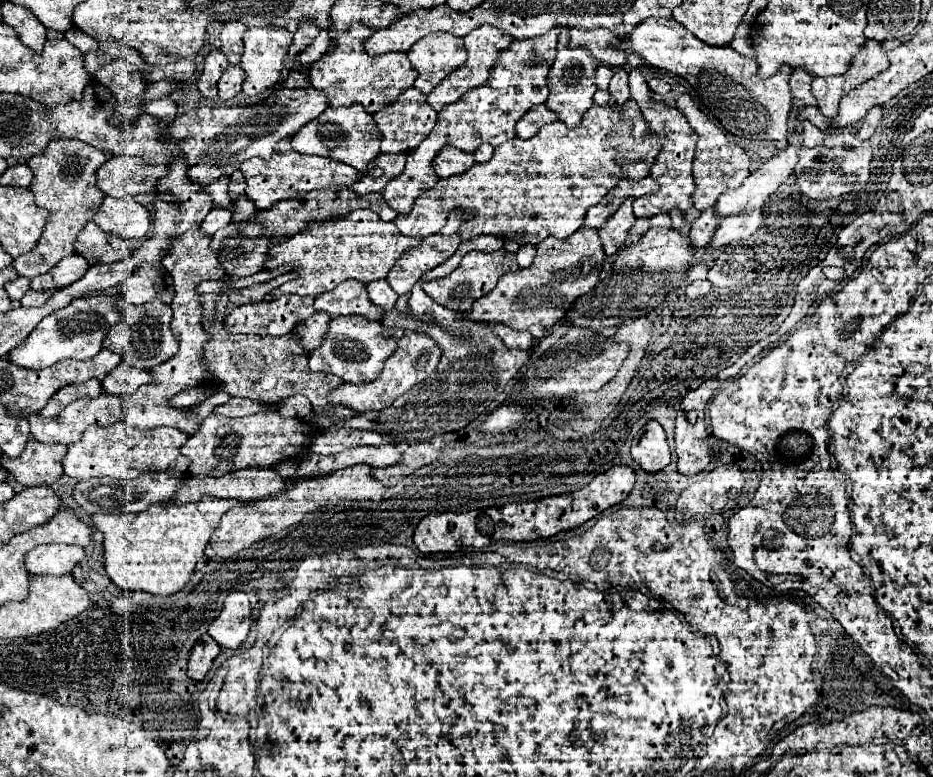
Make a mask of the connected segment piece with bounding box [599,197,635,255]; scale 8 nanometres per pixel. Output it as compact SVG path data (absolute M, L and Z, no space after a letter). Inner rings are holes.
M627 197L627 201L623 201L623 205L619 205L619 209L603 223L603 229L599 229L599 237L603 241L607 255L615 255L623 247L627 233L635 223L631 203L633 197Z

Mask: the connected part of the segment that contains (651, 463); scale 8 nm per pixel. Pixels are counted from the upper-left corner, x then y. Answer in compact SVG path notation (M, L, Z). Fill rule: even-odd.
M655 419L643 425L639 439L633 439L631 457L649 473L659 471L669 465L671 461L669 443L667 443L663 427Z

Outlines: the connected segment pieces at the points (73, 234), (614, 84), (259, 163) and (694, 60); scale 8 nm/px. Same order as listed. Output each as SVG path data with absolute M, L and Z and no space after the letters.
M59 139L51 141L51 145L47 145L47 149L39 157L31 157L31 161L27 161L31 173L35 173L35 181L31 181L29 191L35 195L35 203L49 211L49 219L35 249L19 255L13 261L17 275L33 279L41 273L47 273L63 257L75 253L73 243L77 239L77 233L87 221L93 219L97 205L103 199L103 191L95 185L95 173L109 159L111 153L103 153L101 149L95 149L85 141Z
M619 67L611 79L611 85L609 85L609 93L613 97L615 103L623 105L627 99L629 99L629 91L627 91L627 73L623 67Z
M289 137L279 141L279 145L275 147L275 153L273 153L273 157L269 161L265 161L265 159L249 159L249 161L245 161L241 165L241 171L243 171L245 181L247 181L245 195L251 201L255 201L257 209L269 209L273 203L277 203L281 199L293 199L297 195L313 191L313 189L353 185L355 181L359 181L359 177L367 175L371 169L375 169L375 159L367 165L365 171L357 171L357 169L349 169L349 165L343 165L343 163L327 159L327 157L301 155L301 153L291 149L289 141L291 141Z
M649 17L641 21L631 35L619 39L619 49L641 55L653 67L685 77L705 107L733 135L757 139L757 129L773 129L773 123L779 123L781 107L791 107L791 69L787 65L781 65L769 79L759 79L755 59L743 57L731 47L711 47L673 19Z

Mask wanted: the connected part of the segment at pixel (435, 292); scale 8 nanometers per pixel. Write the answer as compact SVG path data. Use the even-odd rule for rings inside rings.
M499 249L499 251L493 251L493 253L471 251L471 253L467 253L467 255L461 259L459 267L457 267L451 275L447 275L447 277L443 277L443 279L437 279L437 281L427 281L427 283L423 285L423 291L425 291L435 303L439 303L439 305L443 305L443 307L447 307L447 309L453 309L453 311L469 311L475 299L479 299L479 297L487 295L489 291L493 291L495 285L497 285L497 281L499 281L505 273L517 271L517 269L519 269L519 265L517 265L517 261L515 261L515 255L509 253L509 251L505 251L505 249Z

